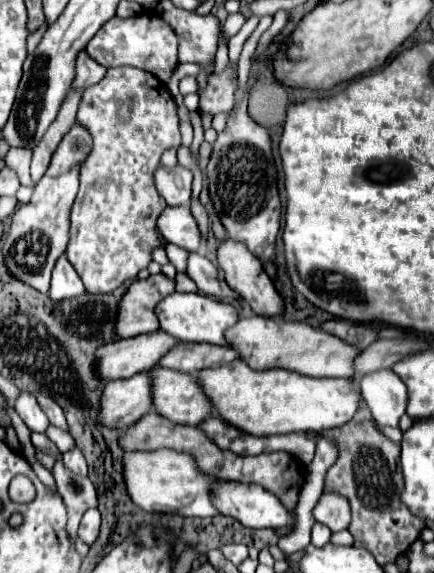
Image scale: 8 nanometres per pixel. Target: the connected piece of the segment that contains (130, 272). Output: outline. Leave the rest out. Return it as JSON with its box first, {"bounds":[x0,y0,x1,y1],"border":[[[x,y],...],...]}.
{"bounds":[65,66,181,294],"border":[[[119,66],[107,70],[99,84],[85,90],[75,122],[91,132],[93,148],[81,164],[79,192],[71,206],[71,230],[65,254],[81,276],[87,292],[107,294],[115,292],[125,280],[135,280],[137,272],[151,262],[151,252],[161,244],[155,234],[155,222],[167,204],[155,188],[153,174],[159,166],[161,154],[169,148],[181,146],[179,116],[175,114],[175,100],[169,88],[159,78],[139,68]]]}

